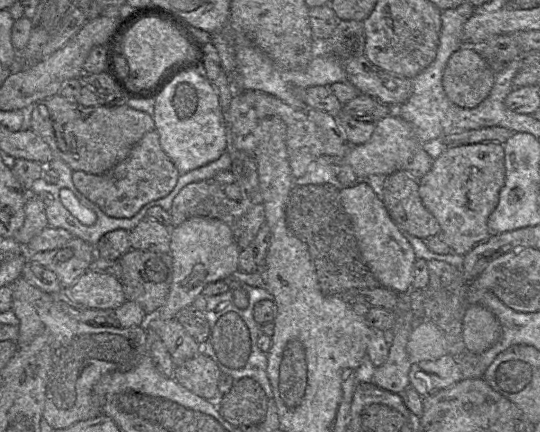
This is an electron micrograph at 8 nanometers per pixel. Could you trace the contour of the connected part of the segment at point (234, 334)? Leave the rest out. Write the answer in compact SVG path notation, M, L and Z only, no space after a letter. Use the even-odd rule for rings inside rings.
M229 279L229 290L211 299L209 309L212 315L206 315L209 319L209 334L205 342L199 343L200 353L203 353L216 363L220 371L231 376L234 380L250 377L256 380L264 390L267 398L273 398L272 388L267 376L267 355L257 344L262 330L254 319L253 310L257 302L261 300L273 300L272 294L265 286L254 287L244 282ZM237 288L244 289L248 294L248 307L239 309L233 303L233 291Z

